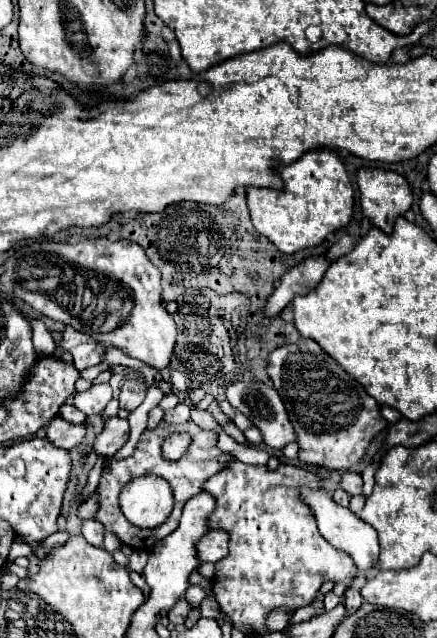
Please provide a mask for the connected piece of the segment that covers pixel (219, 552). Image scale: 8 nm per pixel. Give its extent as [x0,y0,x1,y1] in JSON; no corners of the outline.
[195,531,227,563]

